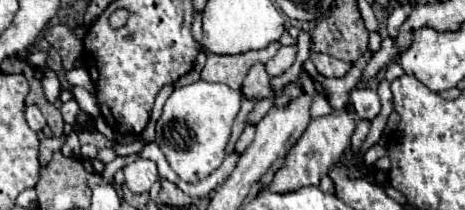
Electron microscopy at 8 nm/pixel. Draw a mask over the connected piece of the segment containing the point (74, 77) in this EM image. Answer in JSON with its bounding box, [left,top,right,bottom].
[66,68,95,95]

